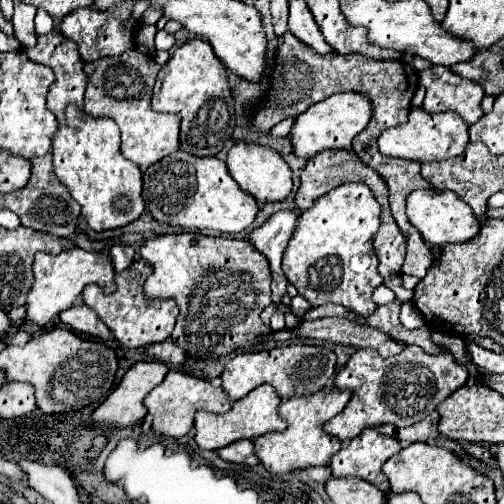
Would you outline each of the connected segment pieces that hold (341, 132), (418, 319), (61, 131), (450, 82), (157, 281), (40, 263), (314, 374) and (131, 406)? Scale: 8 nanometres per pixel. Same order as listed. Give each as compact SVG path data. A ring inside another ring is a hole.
M342 92L334 94L318 104L312 104L310 110L300 114L288 134L294 154L302 160L308 160L310 156L316 156L318 152L324 152L326 148L352 148L352 138L366 128L366 124L372 118L372 106L370 100L356 92Z
M412 303L402 305L399 316L401 324L408 330L413 330L425 325L424 317Z
M54 32L50 36L38 36L36 48L26 48L24 52L28 54L30 60L50 66L56 74L56 82L50 86L50 92L48 92L48 108L58 118L58 132L54 134L54 142L52 142L54 174L68 188L70 196L82 206L82 216L86 218L88 226L94 232L104 232L104 230L122 228L138 220L144 214L144 200L140 196L142 172L136 164L132 164L120 154L120 130L116 122L110 118L92 118L84 112L84 90L86 90L88 78L82 70L82 58L78 54L78 46L66 40L60 32Z
M434 66L430 70L420 72L420 84L426 88L426 98L422 110L434 112L456 112L468 124L474 124L482 116L480 102L484 98L484 90L454 74L446 66Z
M196 232L158 234L142 244L140 254L154 268L154 274L144 284L146 298L174 298L180 308L170 340L184 348L188 358L216 362L238 348L256 346L270 336L272 330L262 324L260 312L272 304L272 276L268 260L250 242Z
M74 246L70 252L60 252L56 256L36 252L32 272L34 272L34 284L26 296L26 318L40 328L48 326L50 320L54 316L58 316L62 310L72 308L74 300L82 294L82 288L86 284L94 282L106 294L114 292L114 288L116 288L114 286L114 268L112 268L106 252L86 252L78 246Z
M290 344L290 346L278 346L272 348L268 352L244 352L234 356L224 372L222 372L222 388L224 392L228 392L228 398L232 402L240 400L242 396L246 396L250 390L262 386L262 384L270 384L276 388L280 400L284 402L286 398L294 398L294 396L308 396L314 392L320 392L326 382L330 382L330 378L336 372L336 354L328 348L322 346L304 346L304 344Z
M138 362L134 364L124 378L120 380L118 388L92 412L92 422L98 426L112 426L112 428L128 428L138 424L144 416L146 416L146 408L144 408L144 398L164 380L168 372L168 366L162 362Z

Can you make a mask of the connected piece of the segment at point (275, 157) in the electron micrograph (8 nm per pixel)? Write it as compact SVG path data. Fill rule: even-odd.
M238 142L236 146L232 146L228 152L228 172L238 182L238 186L246 190L250 196L254 196L260 204L282 202L292 192L292 186L294 186L292 170L282 160L282 156L272 148L262 148L258 144Z

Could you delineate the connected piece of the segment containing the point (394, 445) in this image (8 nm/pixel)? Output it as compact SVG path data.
M368 428L330 460L330 470L338 478L362 478L380 488L386 486L382 466L388 458L402 450L396 438L388 438Z

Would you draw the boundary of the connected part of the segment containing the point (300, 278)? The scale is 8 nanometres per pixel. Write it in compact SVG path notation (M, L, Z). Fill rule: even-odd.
M342 184L298 216L294 234L282 256L282 270L290 284L312 304L340 304L366 318L378 308L372 292L382 284L372 240L380 226L380 204L366 184Z

